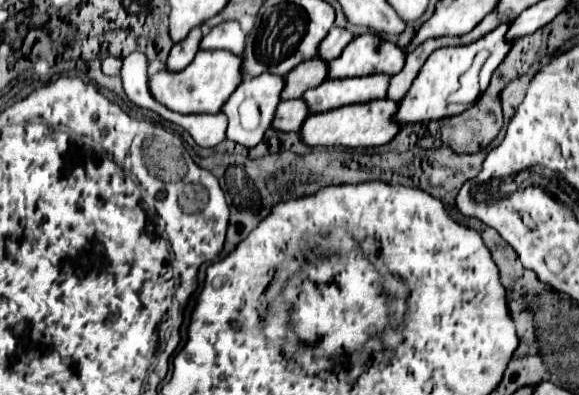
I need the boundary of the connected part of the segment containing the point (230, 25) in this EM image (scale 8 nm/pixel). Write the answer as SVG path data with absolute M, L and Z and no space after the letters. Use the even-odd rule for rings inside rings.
M224 21L210 29L208 35L202 37L200 49L204 51L230 51L234 55L240 55L244 51L244 37L246 33L240 29L238 21Z

